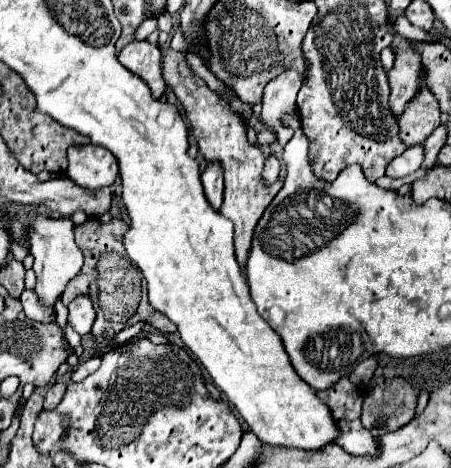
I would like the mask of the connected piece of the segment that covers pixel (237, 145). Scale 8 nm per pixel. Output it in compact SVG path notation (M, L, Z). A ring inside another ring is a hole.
M181 28L175 31L175 34L170 43L171 48L168 48L166 52L164 52L164 60L162 60L162 70L164 70L164 80L166 80L166 84L168 86L172 86L172 90L174 90L174 94L176 94L176 98L182 102L182 106L184 106L184 112L186 112L186 120L188 120L188 124L190 124L190 128L192 128L192 136L194 136L194 140L198 142L198 148L200 148L200 154L204 156L204 160L210 164L210 162L218 162L220 166L222 166L222 170L224 170L224 204L222 204L222 208L220 208L220 214L222 216L226 216L226 218L230 218L232 220L232 224L234 224L234 246L236 246L236 258L238 258L238 264L242 266L242 270L244 270L244 266L246 266L246 258L248 258L248 254L250 254L250 250L252 250L252 234L254 234L254 228L256 228L256 224L258 224L258 220L262 218L262 214L264 214L264 210L268 208L268 204L274 200L274 196L278 194L278 190L282 188L282 182L274 182L272 186L264 186L264 182L262 182L262 168L264 168L264 154L262 154L262 150L260 148L254 148L254 146L250 146L248 144L248 140L246 140L246 128L244 128L244 122L218 98L218 94L216 92L212 92L208 86L206 86L206 82L202 80L202 78L198 78L196 74L192 74L190 72L190 68L186 66L186 60L184 60L184 54L182 52L187 51L187 44L185 42L184 35L181 31Z

